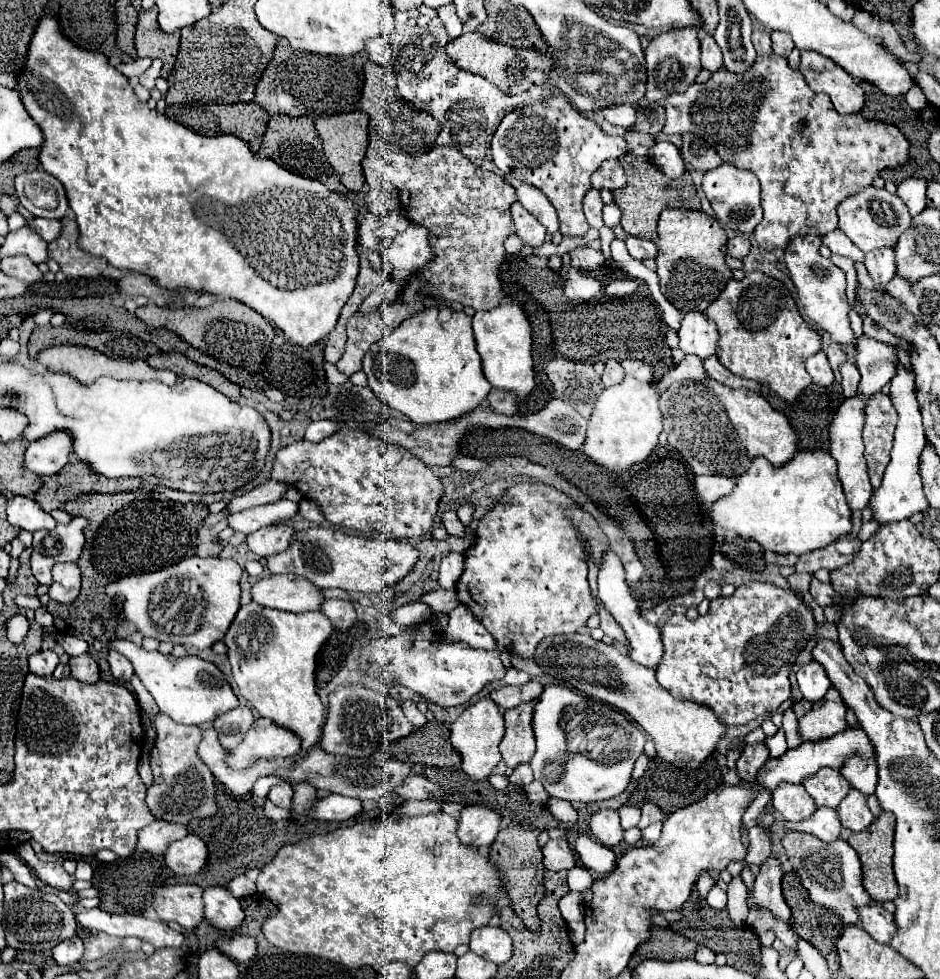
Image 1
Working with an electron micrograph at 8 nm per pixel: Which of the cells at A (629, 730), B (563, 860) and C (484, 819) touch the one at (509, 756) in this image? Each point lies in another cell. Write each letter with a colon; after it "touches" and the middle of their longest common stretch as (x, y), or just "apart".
A: touches (533, 731)
B: apart
C: apart

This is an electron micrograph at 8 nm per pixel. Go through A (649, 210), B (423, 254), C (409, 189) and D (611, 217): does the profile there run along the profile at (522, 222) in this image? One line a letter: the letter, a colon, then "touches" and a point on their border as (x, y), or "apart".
A: apart
B: apart
C: touches (511, 216)
D: apart

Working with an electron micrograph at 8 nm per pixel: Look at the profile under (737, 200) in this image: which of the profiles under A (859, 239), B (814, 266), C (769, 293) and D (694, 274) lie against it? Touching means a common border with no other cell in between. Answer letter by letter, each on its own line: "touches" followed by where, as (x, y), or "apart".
A: apart
B: apart
C: apart
D: touches (720, 223)

